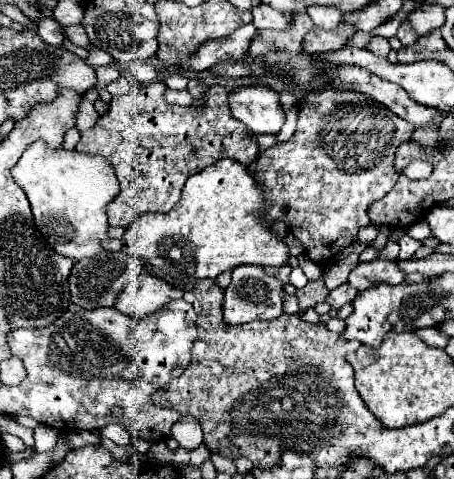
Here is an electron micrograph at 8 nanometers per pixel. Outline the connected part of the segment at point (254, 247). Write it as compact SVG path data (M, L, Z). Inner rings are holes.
M221 159L201 173L191 175L181 191L181 199L169 213L145 213L141 215L127 231L125 231L125 251L131 257L137 257L159 269L163 275L171 279L203 279L217 277L227 269L237 265L261 265L261 267L281 267L287 261L289 247L275 239L269 225L261 221L265 203L263 189L253 181L253 175L245 165L239 165L233 159Z

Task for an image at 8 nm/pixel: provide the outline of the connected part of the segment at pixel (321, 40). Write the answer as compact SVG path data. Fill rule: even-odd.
M341 23L341 25L337 25L337 29L331 29L331 31L321 31L315 27L303 37L305 53L317 55L317 53L325 53L325 51L337 51L337 49L345 47L347 37L351 37L353 33L355 33L355 27L349 23Z

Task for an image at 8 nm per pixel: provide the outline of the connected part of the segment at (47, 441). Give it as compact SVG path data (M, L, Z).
M39 425L35 429L35 451L49 451L55 447L55 437L59 435L57 429L47 427L47 425Z

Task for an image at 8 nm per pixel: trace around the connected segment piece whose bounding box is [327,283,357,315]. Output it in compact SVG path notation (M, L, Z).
M345 283L345 285L341 285L339 289L331 291L331 293L329 293L329 297L327 297L327 303L331 303L331 305L333 305L331 315L335 315L335 313L337 313L337 309L339 309L341 305L351 303L355 295L357 295L357 291L355 291L355 289L351 289L347 283Z

